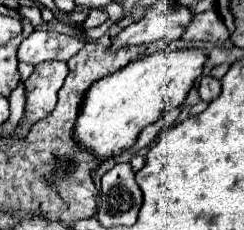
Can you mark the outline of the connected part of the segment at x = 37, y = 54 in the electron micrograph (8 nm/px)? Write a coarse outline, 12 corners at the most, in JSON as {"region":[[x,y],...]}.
{"region":[[44,28],[22,40],[18,60],[68,60],[84,46],[78,36]]}

